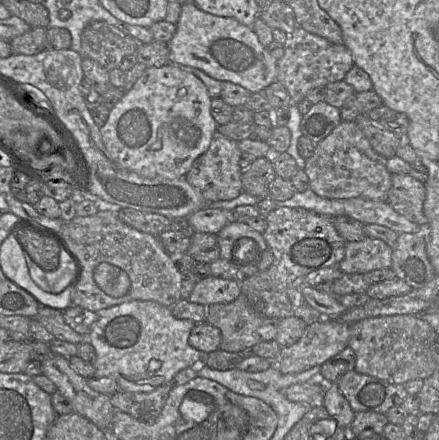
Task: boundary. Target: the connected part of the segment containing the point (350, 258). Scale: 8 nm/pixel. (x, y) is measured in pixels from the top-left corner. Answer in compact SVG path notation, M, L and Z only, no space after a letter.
M364 237L360 241L346 242L345 256L338 264L342 273L359 273L390 268L393 249L383 240Z

